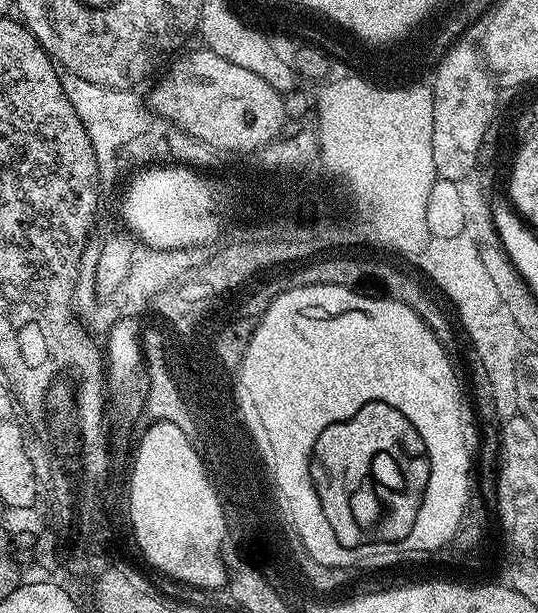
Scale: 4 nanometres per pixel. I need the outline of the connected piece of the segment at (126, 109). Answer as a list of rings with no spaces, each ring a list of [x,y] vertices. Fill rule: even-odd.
[[[64,70],[60,77],[63,90],[73,102],[74,109],[93,144],[94,155],[97,156],[98,181],[104,194],[111,192],[131,167],[135,169],[161,159],[161,149],[165,147],[159,141],[155,143],[155,139],[151,139],[147,131],[147,121],[143,117],[146,106],[136,96],[136,92],[93,84],[67,70]]]

